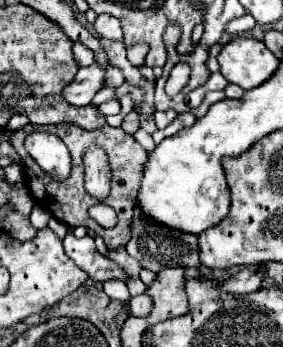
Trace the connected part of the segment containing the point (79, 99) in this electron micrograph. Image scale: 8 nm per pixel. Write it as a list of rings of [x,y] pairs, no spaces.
[[[100,65],[82,67],[78,69],[74,81],[62,89],[62,97],[66,103],[74,107],[84,107],[102,89],[102,81],[104,81],[104,69]]]

